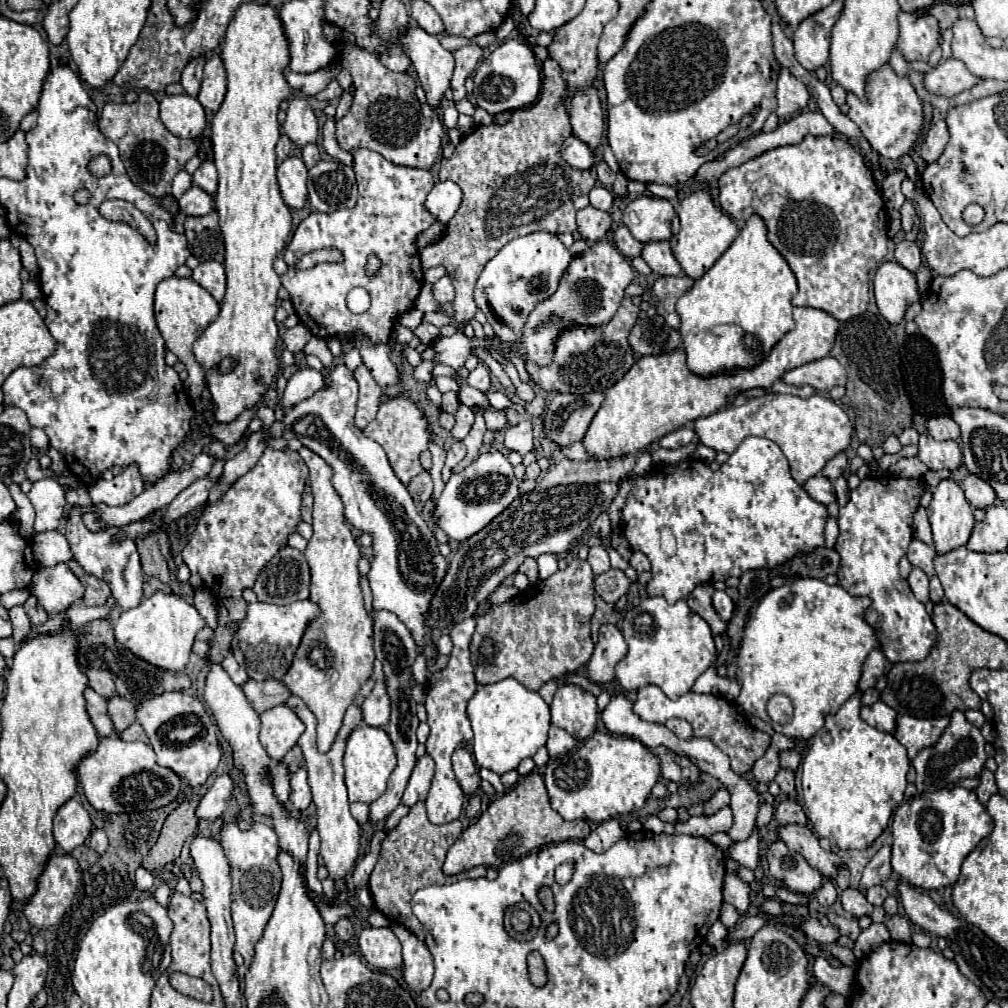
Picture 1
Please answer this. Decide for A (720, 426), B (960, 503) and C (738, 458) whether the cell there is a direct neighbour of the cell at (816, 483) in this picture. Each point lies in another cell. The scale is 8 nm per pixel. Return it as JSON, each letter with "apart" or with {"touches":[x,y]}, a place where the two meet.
{"A":{"touches":[809,478]},"B":"apart","C":{"touches":[812,498]}}

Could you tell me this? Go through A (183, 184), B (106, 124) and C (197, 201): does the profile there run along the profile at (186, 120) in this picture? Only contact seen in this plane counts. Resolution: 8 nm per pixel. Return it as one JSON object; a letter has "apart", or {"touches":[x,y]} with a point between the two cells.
{"A":"apart","B":{"touches":[166,126]},"C":"apart"}

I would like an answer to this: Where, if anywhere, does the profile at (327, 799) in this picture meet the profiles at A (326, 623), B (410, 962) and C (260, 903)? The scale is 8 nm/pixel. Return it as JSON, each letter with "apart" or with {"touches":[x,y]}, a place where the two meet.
{"A":{"touches":[317,720]},"B":"apart","C":"apart"}

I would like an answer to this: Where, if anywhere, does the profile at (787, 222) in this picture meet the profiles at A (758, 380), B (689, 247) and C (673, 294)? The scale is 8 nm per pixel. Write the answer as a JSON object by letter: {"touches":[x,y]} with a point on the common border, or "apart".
{"A":{"touches":[820,310]},"B":{"touches":[726,212]},"C":"apart"}

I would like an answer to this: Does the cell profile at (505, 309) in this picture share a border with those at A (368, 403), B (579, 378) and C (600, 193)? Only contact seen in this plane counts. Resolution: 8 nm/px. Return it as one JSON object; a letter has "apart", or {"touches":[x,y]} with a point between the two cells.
{"A":"apart","B":"apart","C":"apart"}

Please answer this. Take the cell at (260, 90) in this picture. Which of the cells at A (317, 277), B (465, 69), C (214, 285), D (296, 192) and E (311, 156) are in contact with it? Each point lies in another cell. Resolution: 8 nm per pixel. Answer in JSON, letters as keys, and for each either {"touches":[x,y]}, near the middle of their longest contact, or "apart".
{"A":{"touches":[286,245]},"B":"apart","C":{"touches":[225,282]},"D":{"touches":[280,189]},"E":"apart"}

